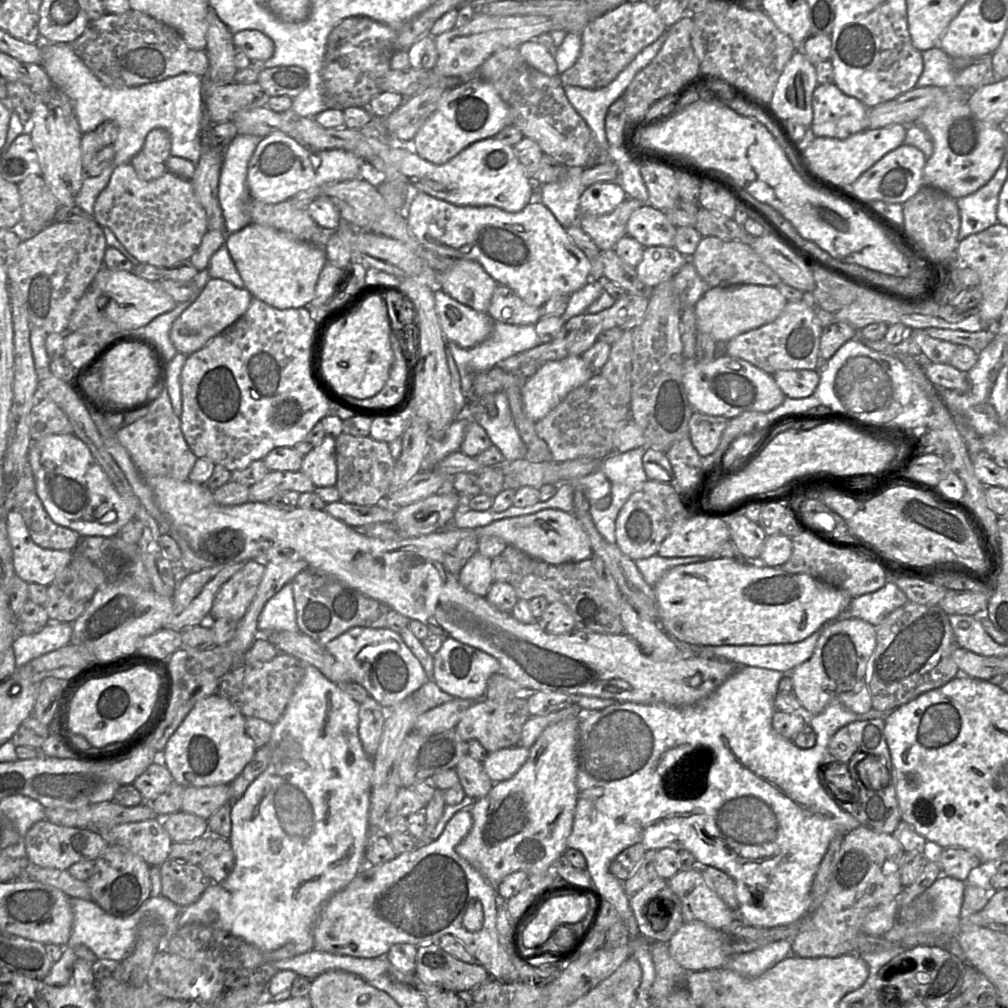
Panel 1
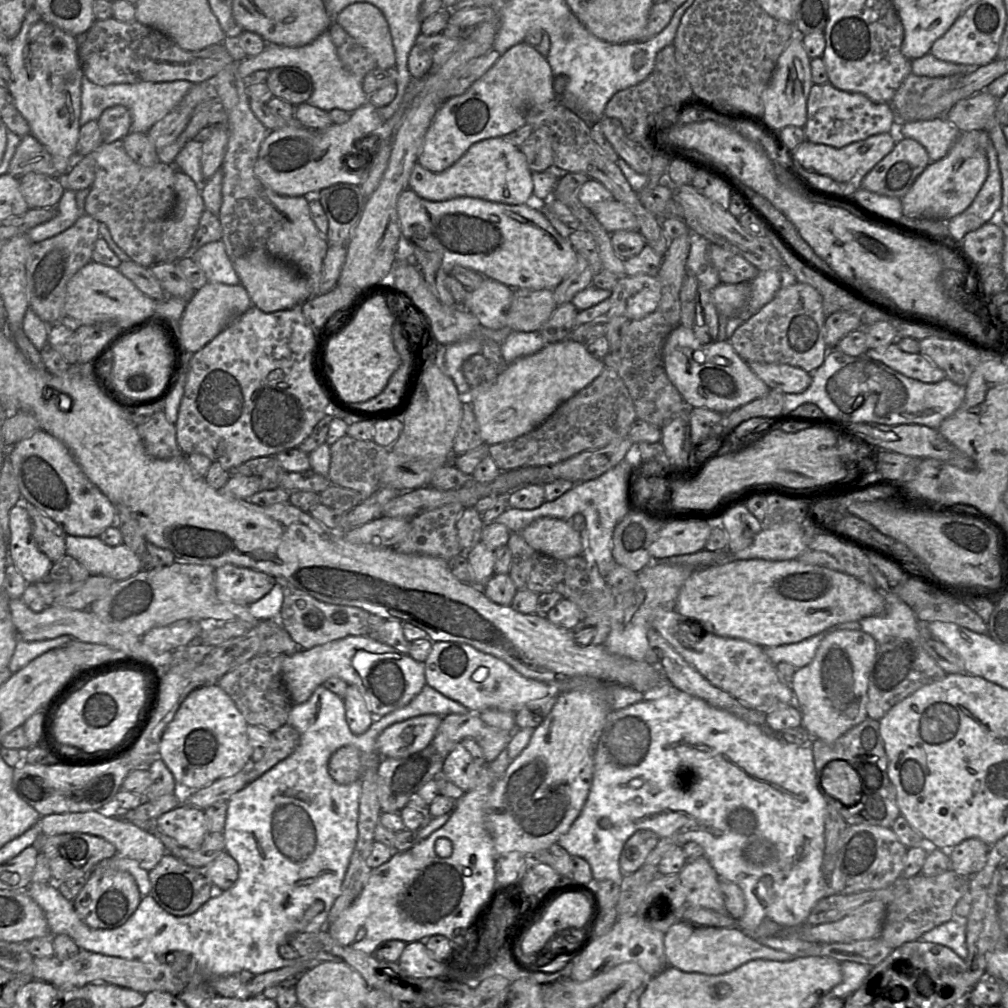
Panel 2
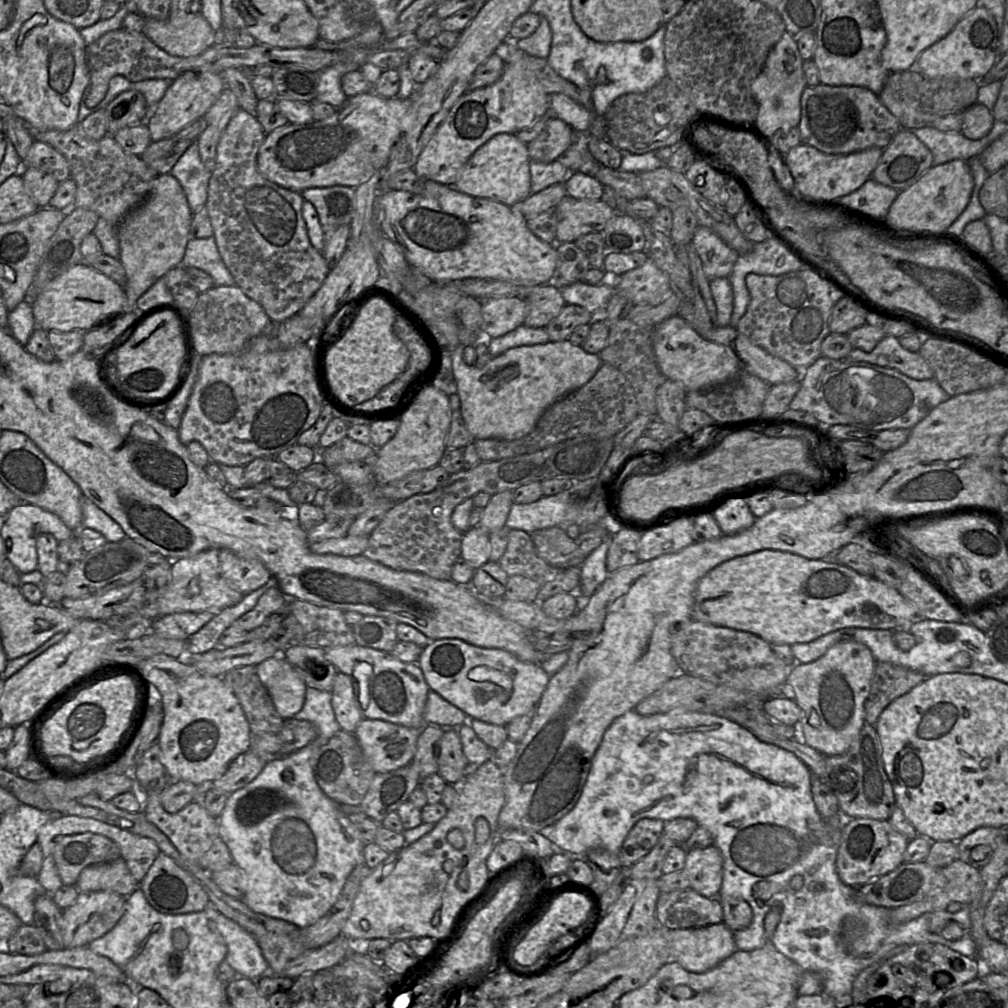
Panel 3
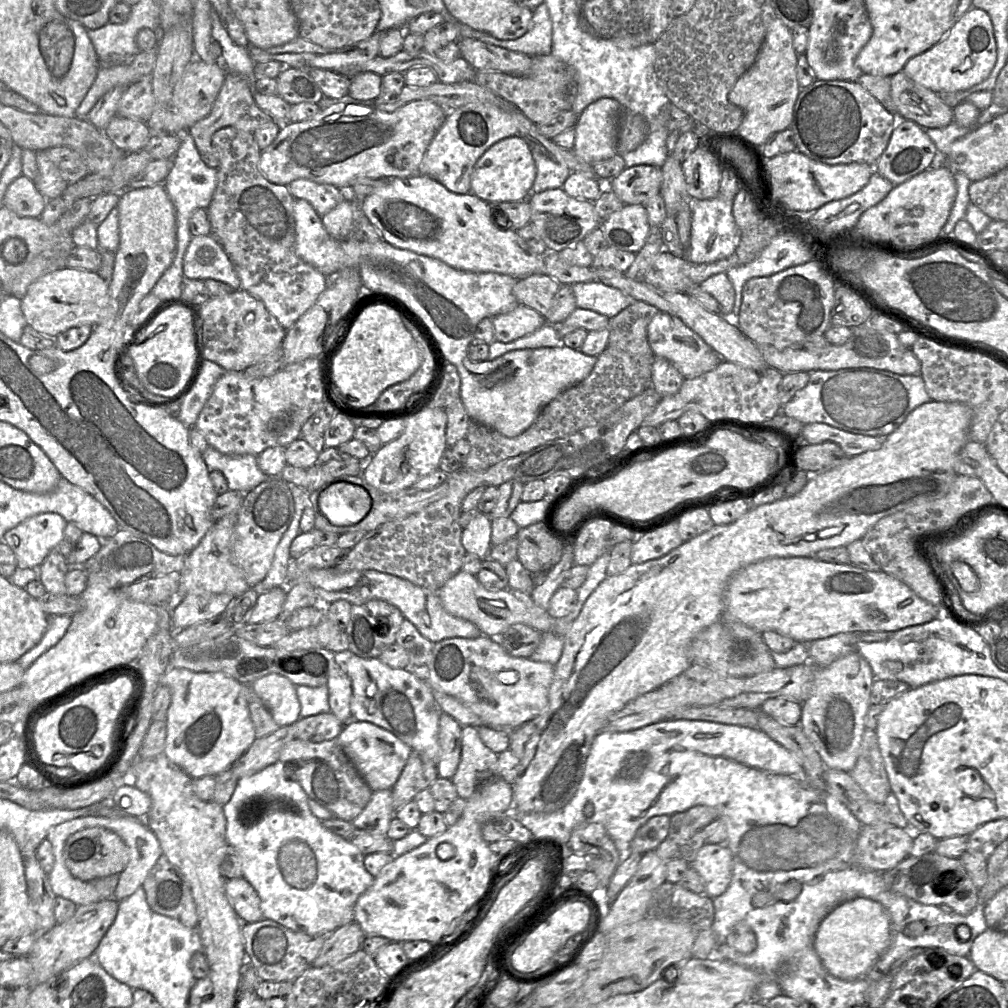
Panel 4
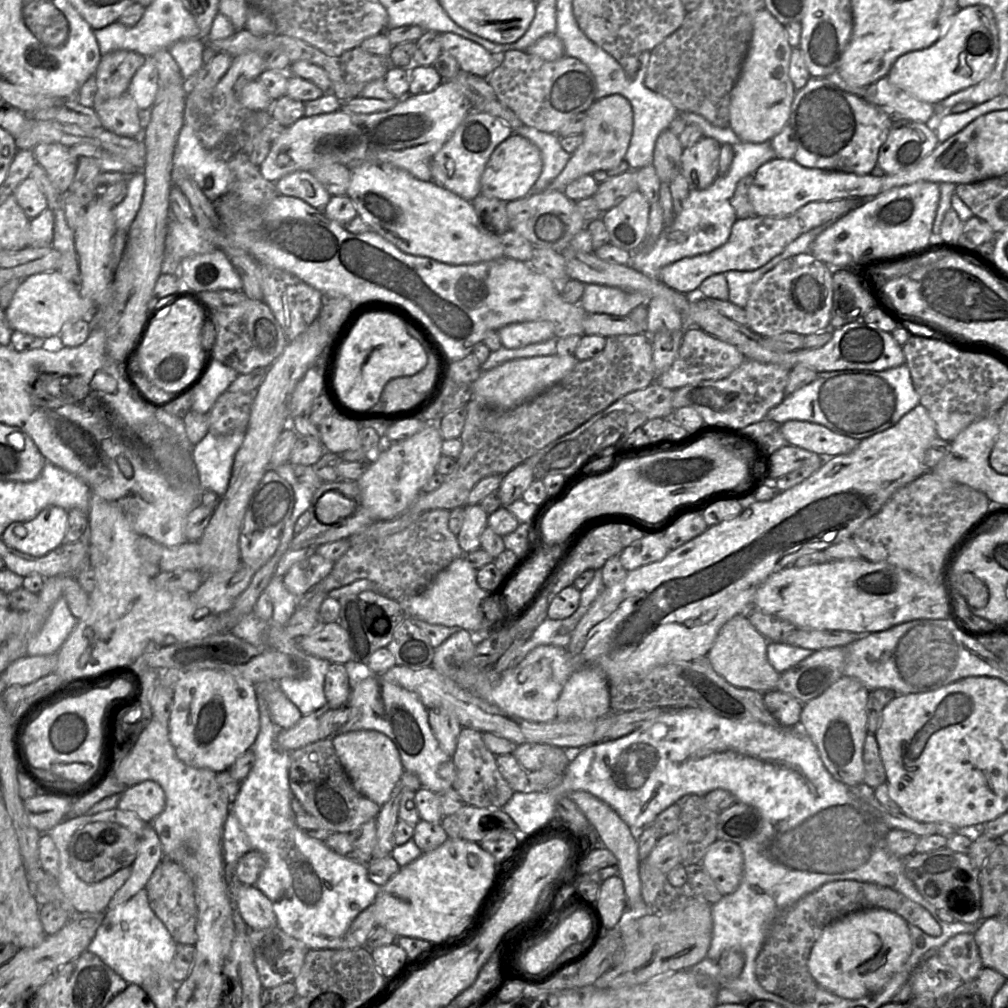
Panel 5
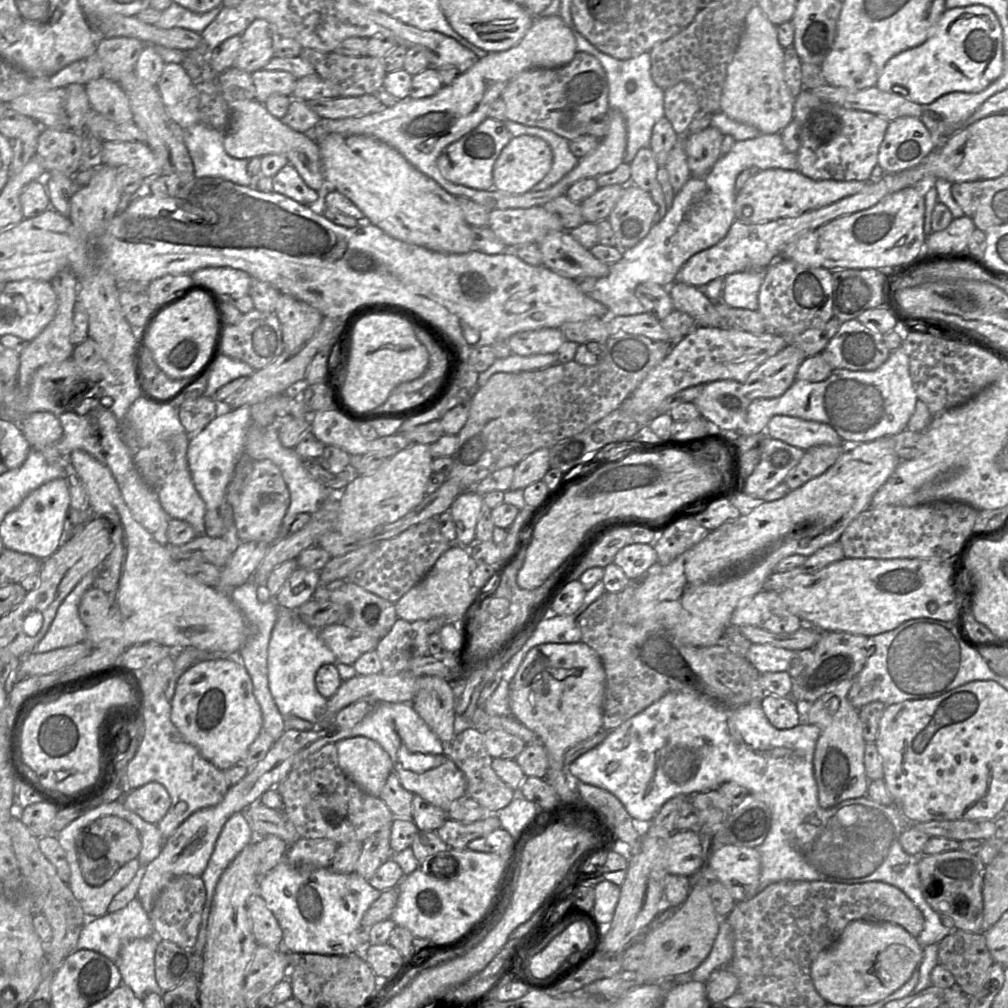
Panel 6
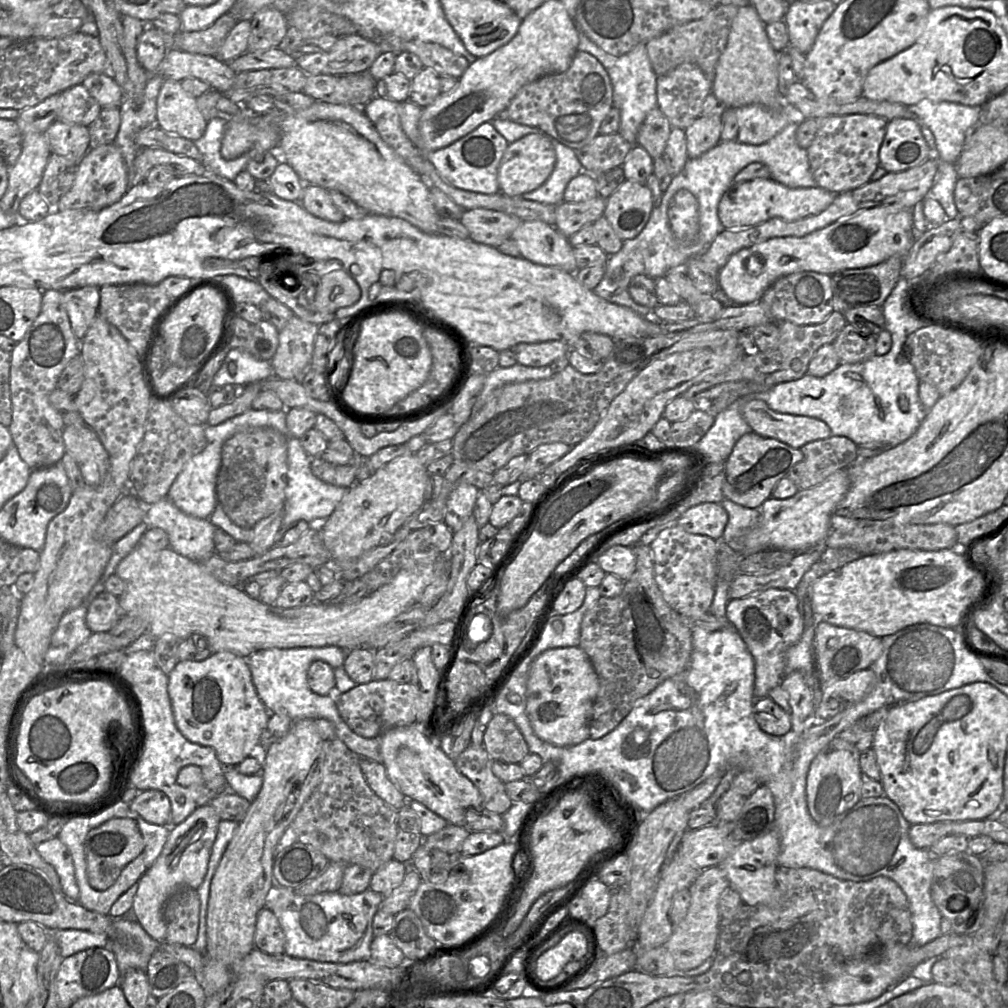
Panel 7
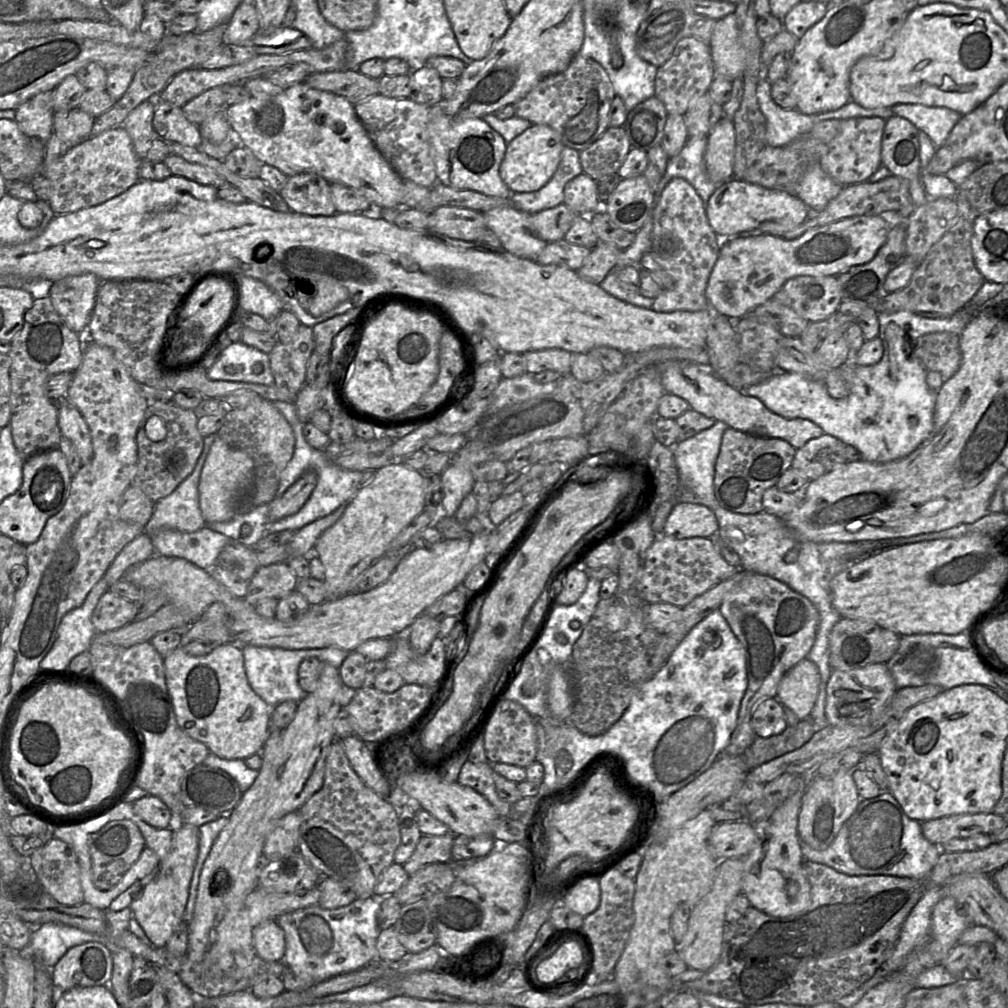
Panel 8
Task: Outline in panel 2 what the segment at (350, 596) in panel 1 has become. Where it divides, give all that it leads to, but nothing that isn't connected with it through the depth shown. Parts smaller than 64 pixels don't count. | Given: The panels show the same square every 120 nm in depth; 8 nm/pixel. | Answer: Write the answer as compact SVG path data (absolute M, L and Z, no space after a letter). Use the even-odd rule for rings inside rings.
M284 584L280 624L300 649L309 650L347 636L366 636L370 632L369 615L370 613L358 607L319 601L290 584Z

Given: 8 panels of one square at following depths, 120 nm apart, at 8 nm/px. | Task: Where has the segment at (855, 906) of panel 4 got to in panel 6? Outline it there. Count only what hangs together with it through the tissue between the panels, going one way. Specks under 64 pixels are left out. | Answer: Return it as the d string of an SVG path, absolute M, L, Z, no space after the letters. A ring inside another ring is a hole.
M854 920L837 941L819 953L811 965L816 991L830 1004L872 1005L899 989L923 959L923 948L905 928L891 922Z

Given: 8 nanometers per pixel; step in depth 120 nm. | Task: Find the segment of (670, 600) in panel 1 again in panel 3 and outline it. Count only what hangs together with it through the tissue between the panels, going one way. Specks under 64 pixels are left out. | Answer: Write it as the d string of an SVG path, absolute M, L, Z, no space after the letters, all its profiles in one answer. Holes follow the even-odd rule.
M761 550L730 559L703 576L697 583L692 619L753 633L770 644L805 643L830 632L849 627L903 630L921 621L918 609L901 593L877 580L866 577L836 561L807 559L778 551Z

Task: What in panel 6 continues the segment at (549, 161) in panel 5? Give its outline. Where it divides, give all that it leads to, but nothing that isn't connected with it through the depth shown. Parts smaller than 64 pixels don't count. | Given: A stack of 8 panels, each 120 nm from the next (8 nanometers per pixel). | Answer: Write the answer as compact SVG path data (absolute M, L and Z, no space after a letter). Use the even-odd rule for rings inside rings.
M506 120L504 124L512 137L521 135L536 136L543 139L551 147L553 153L552 167L548 174L536 184L531 191L536 192L550 188L572 171L578 164L579 159L571 152L569 141L554 132L526 126L510 120Z

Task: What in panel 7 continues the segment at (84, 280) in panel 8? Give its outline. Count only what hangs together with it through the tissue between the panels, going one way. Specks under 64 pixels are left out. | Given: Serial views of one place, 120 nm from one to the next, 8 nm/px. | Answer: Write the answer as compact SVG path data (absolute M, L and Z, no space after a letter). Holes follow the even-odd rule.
M84 286L63 291L64 306L72 331L80 341L98 314L99 291L97 286Z

